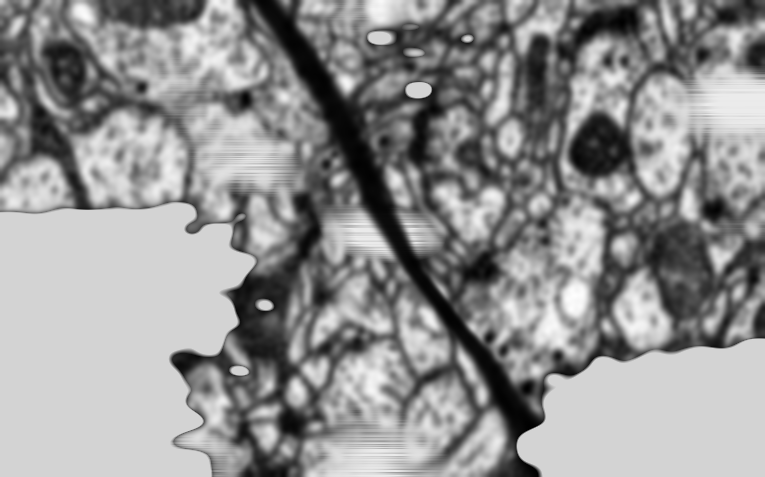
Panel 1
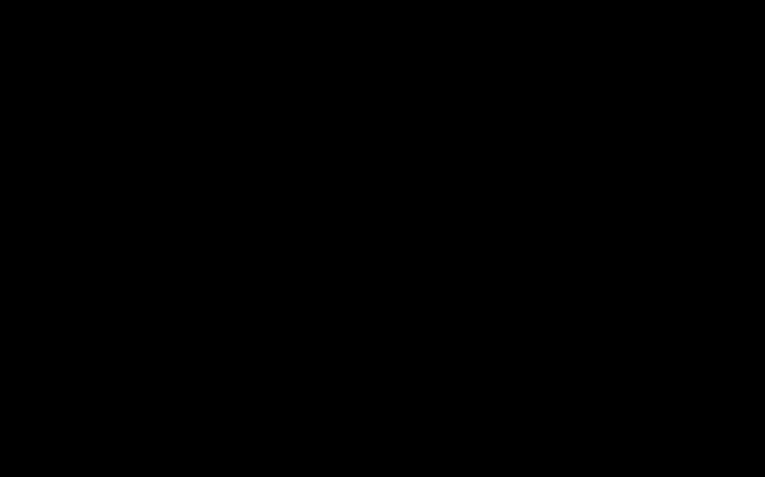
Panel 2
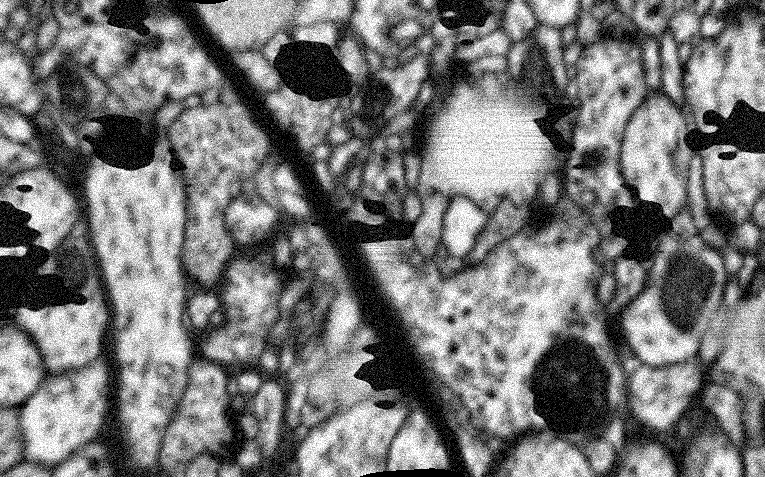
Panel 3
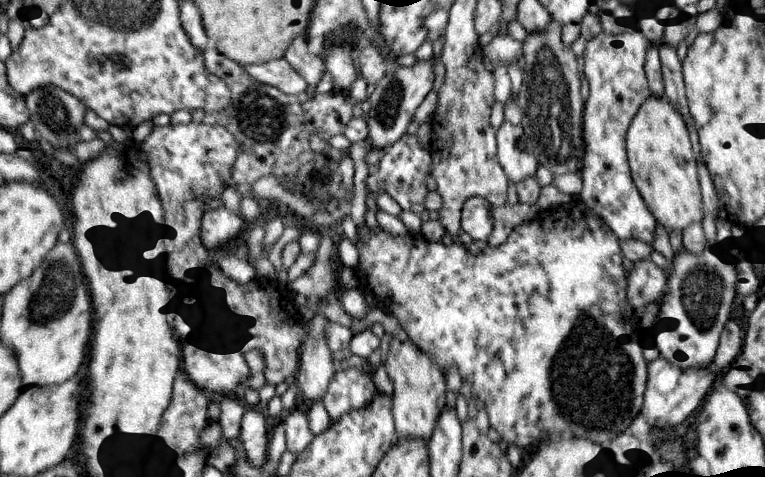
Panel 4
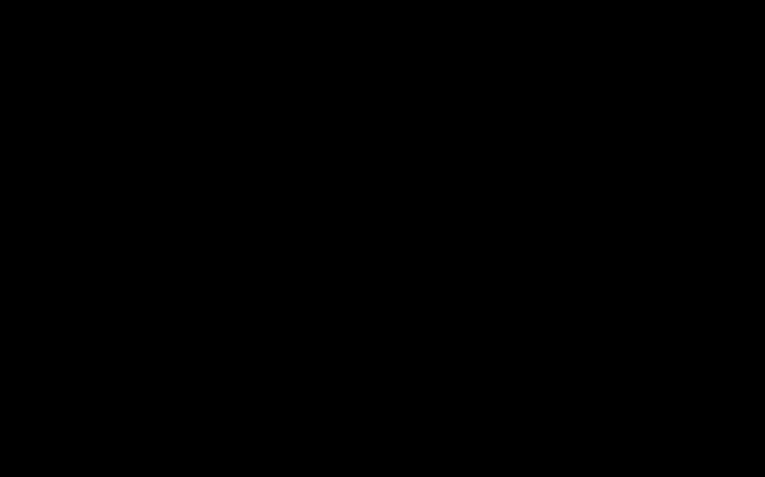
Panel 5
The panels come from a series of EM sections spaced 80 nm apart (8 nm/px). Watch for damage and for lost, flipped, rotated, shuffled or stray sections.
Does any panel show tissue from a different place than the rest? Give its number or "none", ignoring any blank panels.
none

